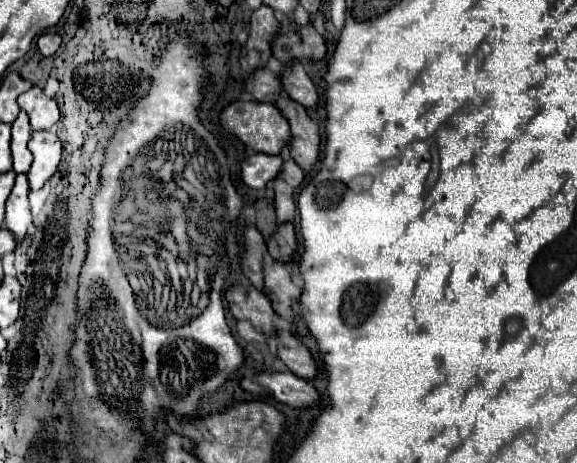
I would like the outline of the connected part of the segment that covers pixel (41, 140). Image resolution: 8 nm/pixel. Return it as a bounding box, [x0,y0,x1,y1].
[28,132,62,190]

